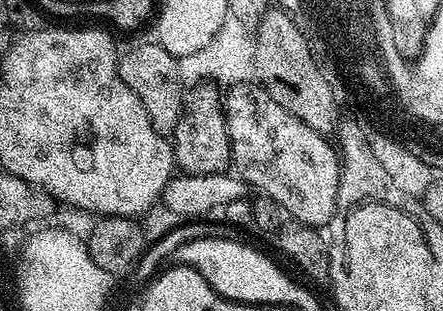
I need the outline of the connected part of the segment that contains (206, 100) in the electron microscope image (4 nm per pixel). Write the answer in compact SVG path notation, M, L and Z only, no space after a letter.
M201 83L198 89L190 88L181 122L171 134L173 159L182 174L211 175L230 168L229 132L225 122L222 90L212 83Z

